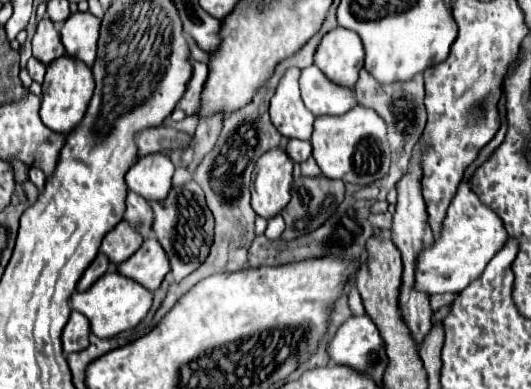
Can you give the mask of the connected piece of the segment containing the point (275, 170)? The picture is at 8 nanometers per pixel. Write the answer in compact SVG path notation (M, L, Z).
M275 147L261 155L255 165L255 183L251 207L257 215L271 219L289 203L293 179L293 161L291 157Z

